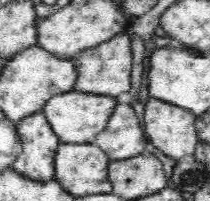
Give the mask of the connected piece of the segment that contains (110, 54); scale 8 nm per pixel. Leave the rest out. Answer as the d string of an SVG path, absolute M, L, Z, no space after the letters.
M115 35L95 47L86 49L74 55L73 62L77 66L78 76L73 90L79 93L99 93L109 97L117 97L131 87L131 37Z

